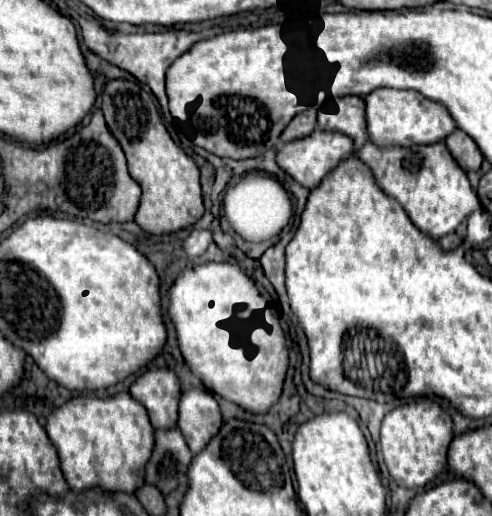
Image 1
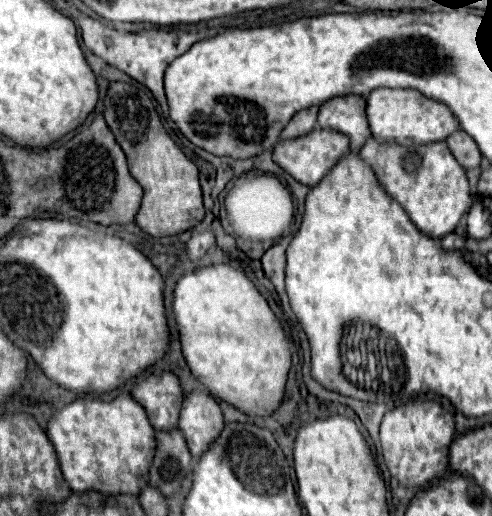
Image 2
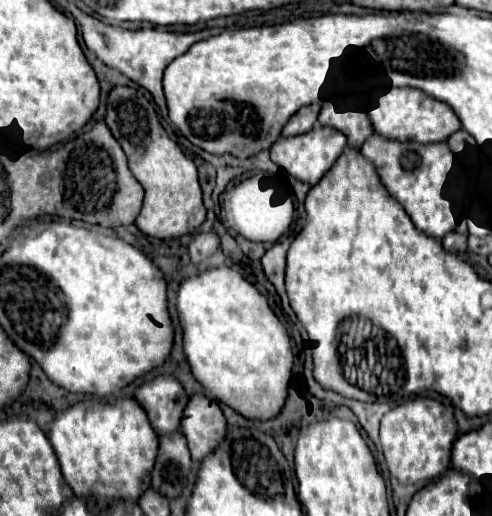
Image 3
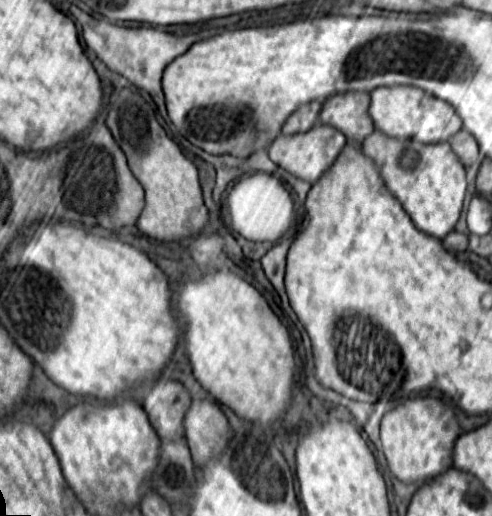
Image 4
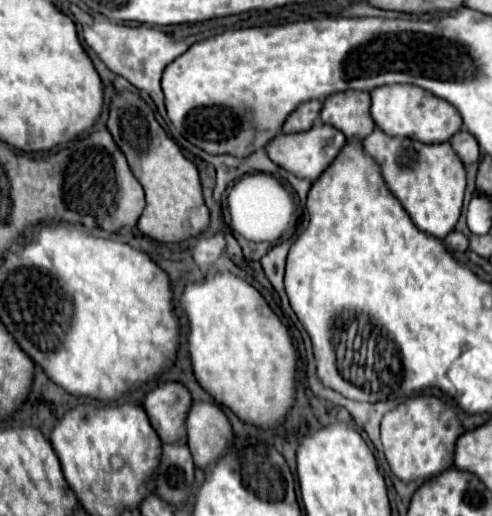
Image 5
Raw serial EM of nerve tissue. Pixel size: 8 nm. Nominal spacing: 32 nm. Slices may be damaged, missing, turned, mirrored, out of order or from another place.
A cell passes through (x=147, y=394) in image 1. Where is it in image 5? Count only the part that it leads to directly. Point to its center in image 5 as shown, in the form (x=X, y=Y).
(x=166, y=407)

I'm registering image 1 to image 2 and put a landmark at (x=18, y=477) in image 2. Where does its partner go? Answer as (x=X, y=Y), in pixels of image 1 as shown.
(x=18, y=477)

